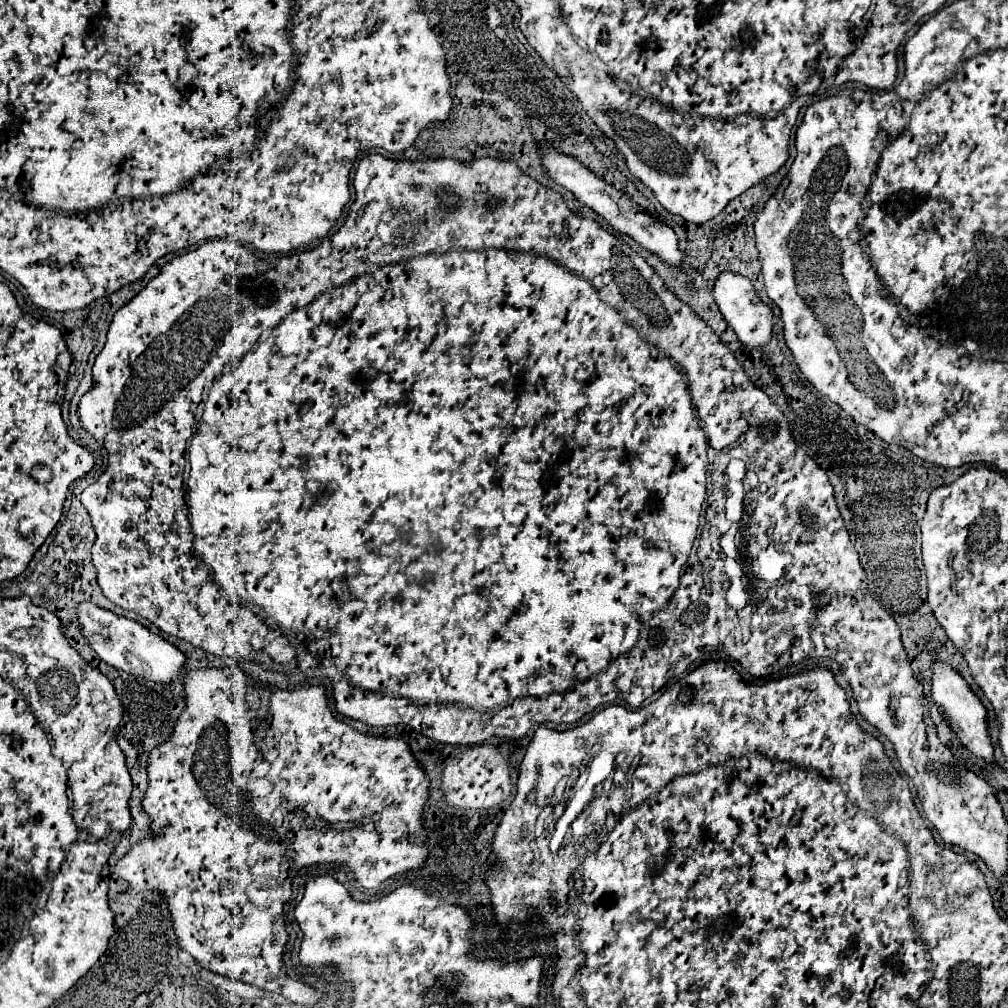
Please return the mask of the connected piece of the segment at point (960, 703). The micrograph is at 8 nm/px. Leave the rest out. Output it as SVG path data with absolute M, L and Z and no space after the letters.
M934 662L932 666L932 698L942 712L942 716L948 720L950 728L954 730L956 738L966 746L974 756L982 758L988 764L994 764L994 746L990 740L990 730L988 730L988 712L980 698L968 688L966 680L960 678L958 672L954 672L948 664L944 662Z

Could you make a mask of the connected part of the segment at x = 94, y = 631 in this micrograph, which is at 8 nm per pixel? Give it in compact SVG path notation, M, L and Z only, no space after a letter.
M80 602L78 604L78 612L76 612L78 624L80 624L80 632L82 636L88 640L90 648L110 666L126 670L134 676L142 676L148 680L156 680L156 682L172 682L178 680L184 672L184 654L172 646L170 642L166 642L164 638L152 634L148 628L140 626L136 620L124 618L114 614L112 610L100 608L92 602Z

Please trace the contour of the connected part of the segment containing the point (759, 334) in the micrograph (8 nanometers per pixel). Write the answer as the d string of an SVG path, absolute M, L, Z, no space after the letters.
M732 272L720 274L720 278L714 284L714 300L720 308L720 312L724 314L726 322L734 328L738 340L744 346L760 348L772 340L772 328L774 328L772 308L762 304L762 300L758 298L758 294L756 294L756 290L748 278L740 276L740 274L732 274Z

